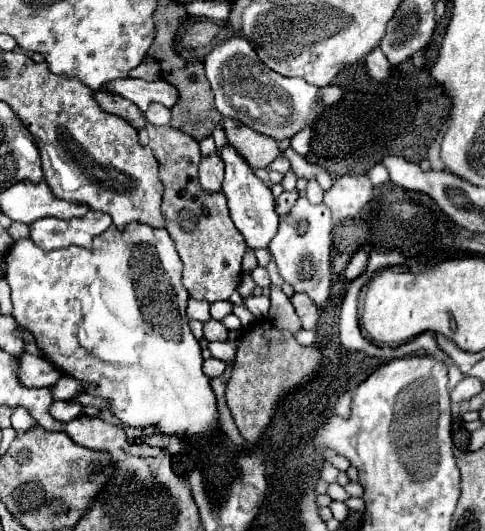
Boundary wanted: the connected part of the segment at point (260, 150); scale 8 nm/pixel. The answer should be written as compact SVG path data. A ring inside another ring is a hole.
M222 119L222 129L228 145L232 145L252 169L264 169L280 155L276 141L240 125L238 121Z

